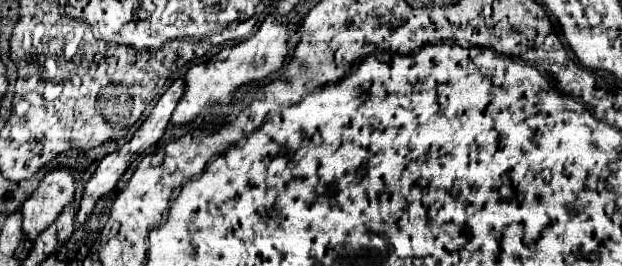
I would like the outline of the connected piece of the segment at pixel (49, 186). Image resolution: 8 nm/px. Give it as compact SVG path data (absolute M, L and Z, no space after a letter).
M55 165L41 181L39 187L21 205L23 233L35 241L35 237L51 225L57 215L73 203L75 177L71 165Z

